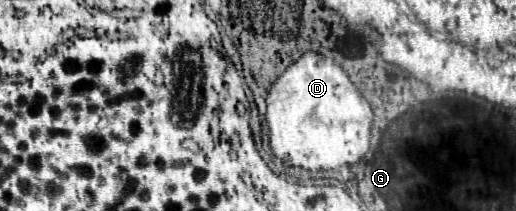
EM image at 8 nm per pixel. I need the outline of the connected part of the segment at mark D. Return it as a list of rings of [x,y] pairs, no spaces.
[[[308,50],[292,62],[266,98],[270,148],[286,166],[304,170],[336,170],[358,164],[370,150],[372,106],[350,76],[328,56]]]

